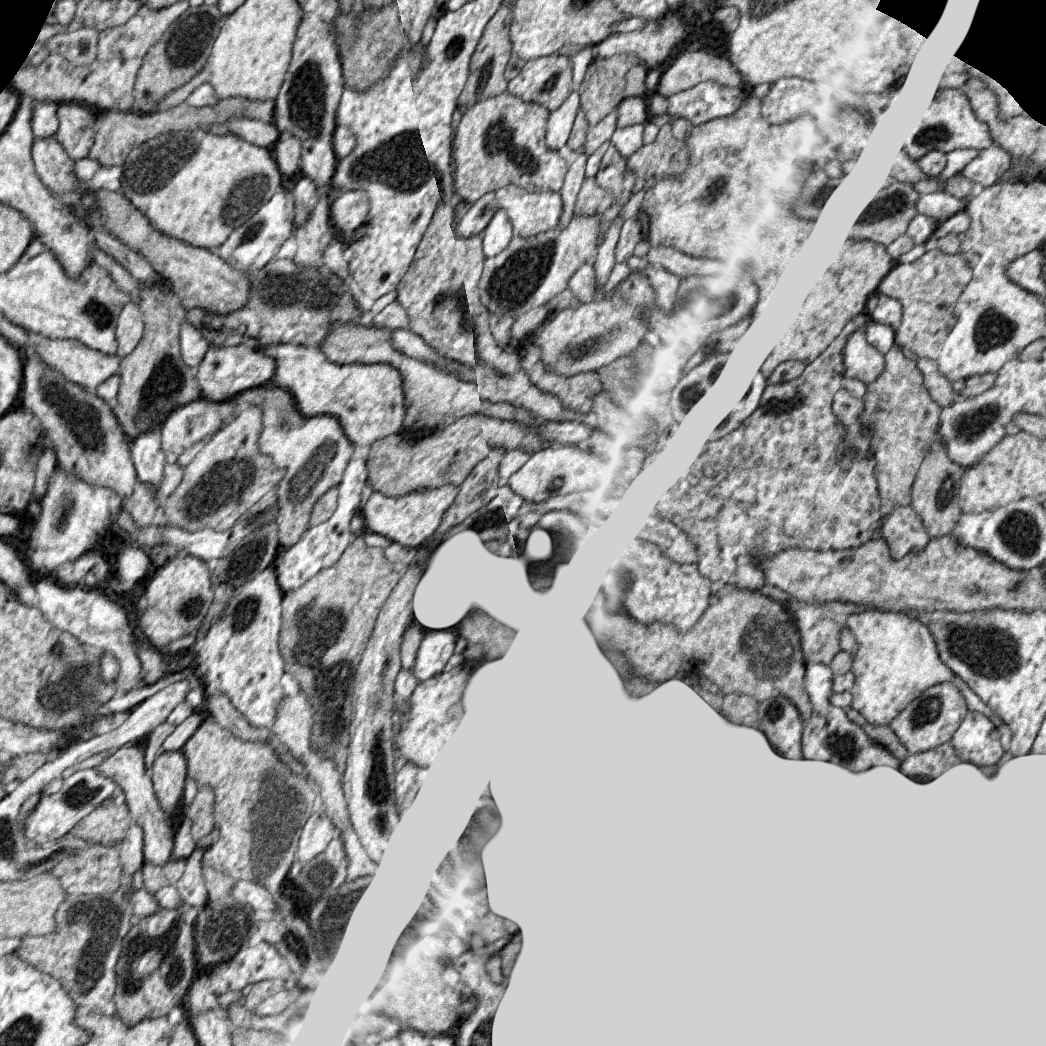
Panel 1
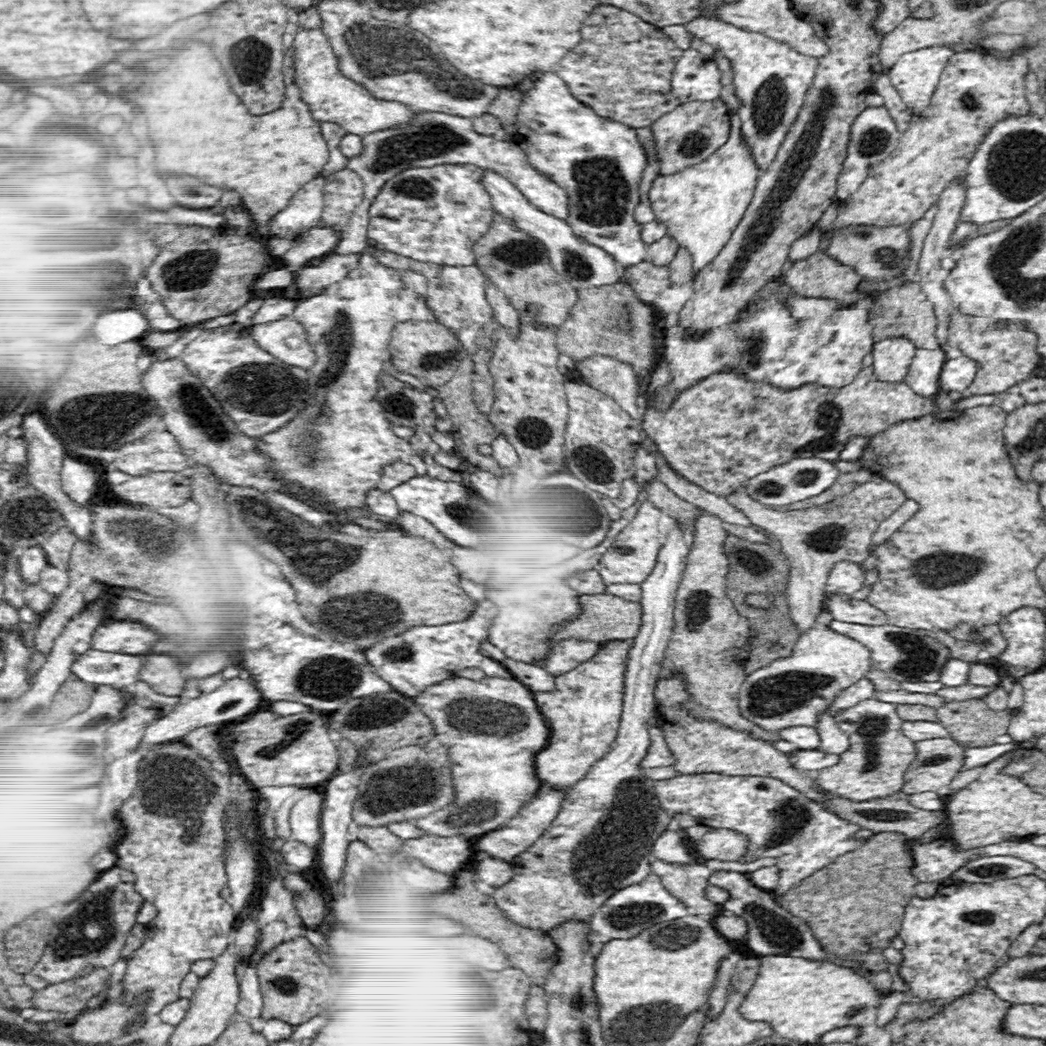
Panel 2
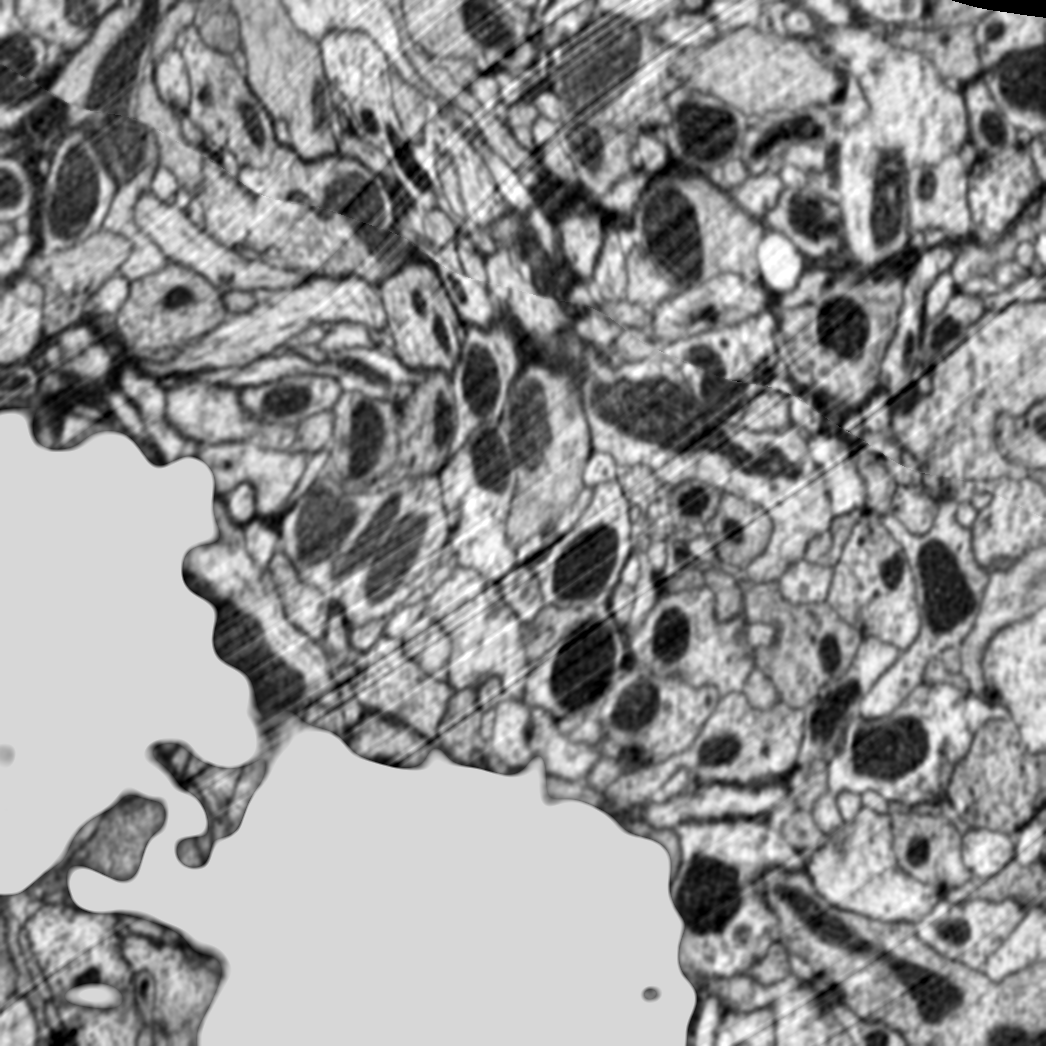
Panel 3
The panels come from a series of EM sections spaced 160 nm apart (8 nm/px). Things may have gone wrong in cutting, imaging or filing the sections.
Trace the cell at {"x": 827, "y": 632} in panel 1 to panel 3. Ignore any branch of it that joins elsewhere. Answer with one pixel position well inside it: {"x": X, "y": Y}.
{"x": 807, "y": 784}

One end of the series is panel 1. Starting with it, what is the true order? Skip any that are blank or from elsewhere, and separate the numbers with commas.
1, 2, 3

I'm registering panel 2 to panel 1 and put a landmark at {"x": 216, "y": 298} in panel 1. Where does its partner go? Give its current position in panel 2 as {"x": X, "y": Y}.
{"x": 562, "y": 905}

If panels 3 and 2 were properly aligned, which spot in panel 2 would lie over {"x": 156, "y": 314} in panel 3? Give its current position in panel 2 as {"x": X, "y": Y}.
{"x": 294, "y": 988}

